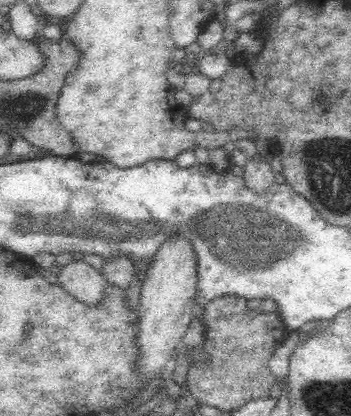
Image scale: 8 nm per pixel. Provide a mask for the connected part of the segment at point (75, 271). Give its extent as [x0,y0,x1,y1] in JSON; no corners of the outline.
[57,260,107,303]

